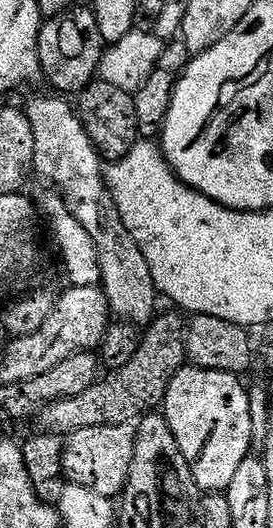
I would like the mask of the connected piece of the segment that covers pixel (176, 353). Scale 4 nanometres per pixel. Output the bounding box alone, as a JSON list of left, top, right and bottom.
[39,313,186,436]

